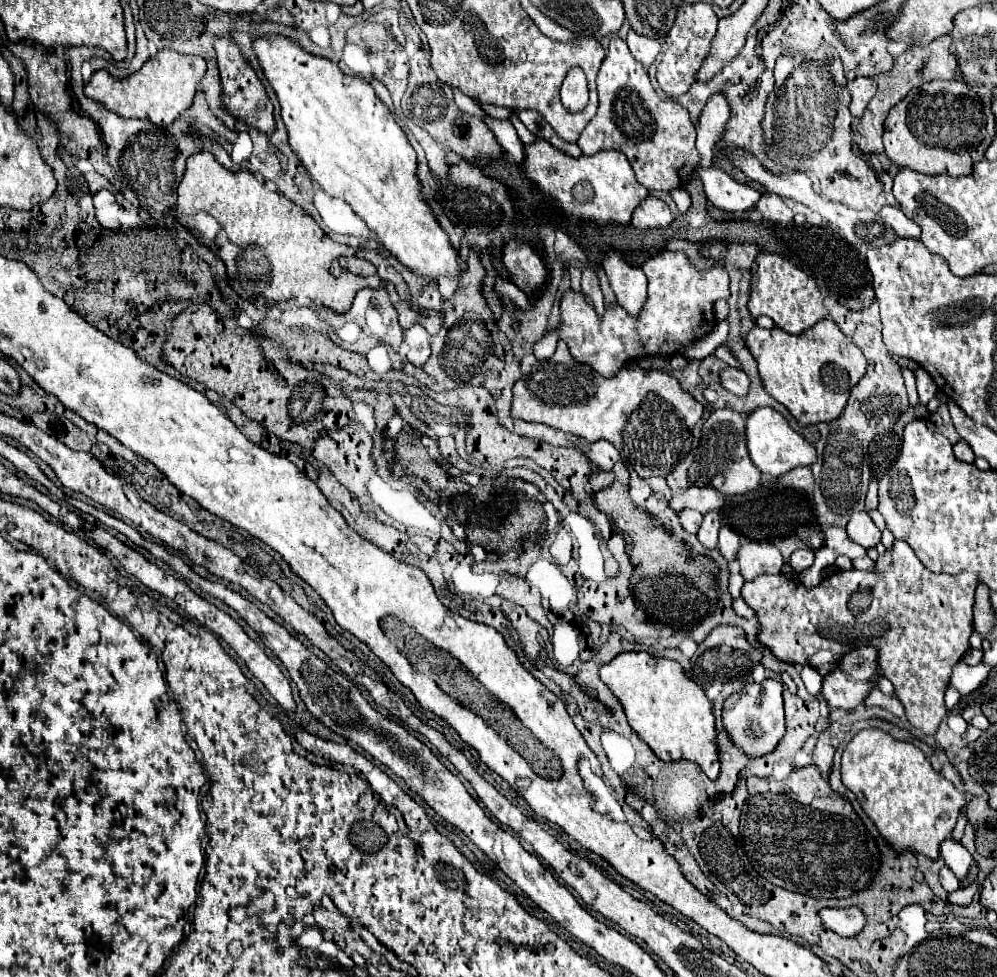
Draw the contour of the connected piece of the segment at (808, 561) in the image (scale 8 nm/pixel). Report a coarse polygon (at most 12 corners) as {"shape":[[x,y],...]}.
{"shape":[[797,549],[789,563],[795,571],[813,565],[811,549]]}

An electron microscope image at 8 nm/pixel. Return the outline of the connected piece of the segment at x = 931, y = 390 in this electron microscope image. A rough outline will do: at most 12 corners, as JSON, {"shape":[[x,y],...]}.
{"shape":[[917,369],[919,403],[927,405],[937,385],[925,369]]}

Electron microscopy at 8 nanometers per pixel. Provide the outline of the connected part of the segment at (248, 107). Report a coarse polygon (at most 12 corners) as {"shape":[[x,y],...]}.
{"shape":[[217,41],[223,99],[271,133],[273,105],[233,43]]}

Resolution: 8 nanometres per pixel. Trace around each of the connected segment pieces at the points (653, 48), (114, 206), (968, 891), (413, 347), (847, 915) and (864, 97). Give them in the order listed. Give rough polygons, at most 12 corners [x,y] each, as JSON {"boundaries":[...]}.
{"boundaries":[[[629,31],[627,45],[649,67],[661,51],[659,41]],[[107,189],[93,195],[97,221],[119,229],[119,203]],[[977,885],[949,893],[947,901],[955,905],[969,905]],[[421,325],[405,329],[407,359],[421,365],[429,359],[429,333]],[[857,907],[821,909],[821,923],[855,937],[865,915]],[[871,77],[849,81],[851,115],[861,117],[877,91]]]}

